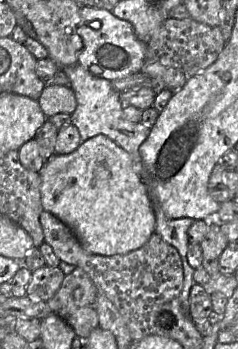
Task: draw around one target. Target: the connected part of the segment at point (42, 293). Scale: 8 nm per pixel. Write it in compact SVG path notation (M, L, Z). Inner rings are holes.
M48 265L33 271L26 296L35 301L48 302L60 288L65 276L59 267Z

